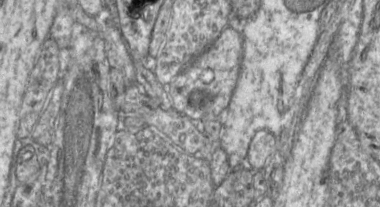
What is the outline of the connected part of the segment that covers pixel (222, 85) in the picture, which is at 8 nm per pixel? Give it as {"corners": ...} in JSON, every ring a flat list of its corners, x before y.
{"corners":[[226,26,219,37,166,86,173,109,199,124,206,115,219,117,228,108,236,87,242,52,240,26]]}

